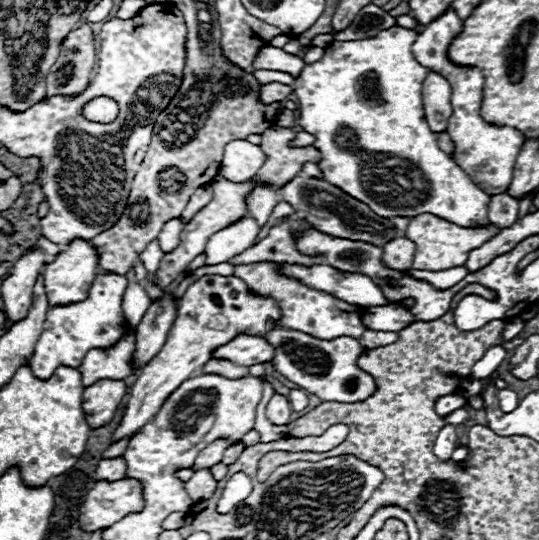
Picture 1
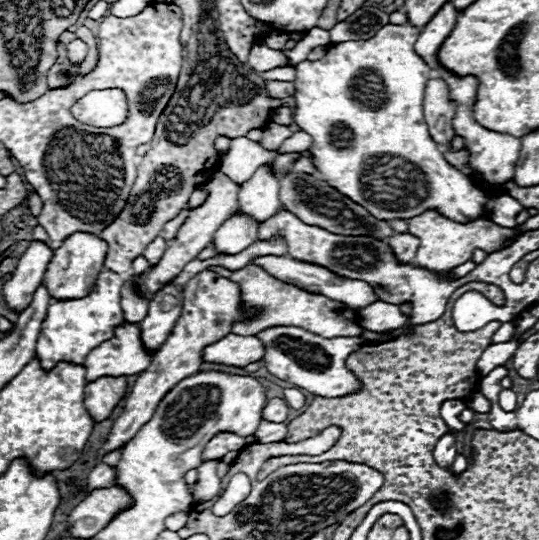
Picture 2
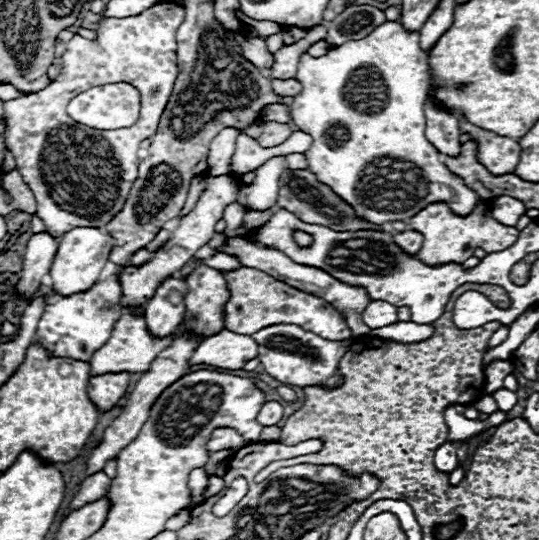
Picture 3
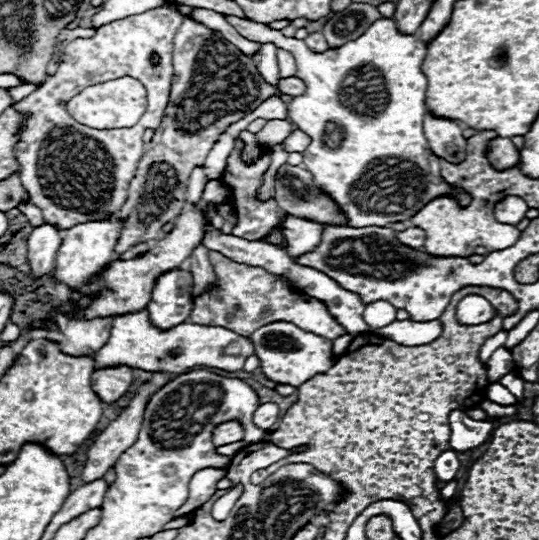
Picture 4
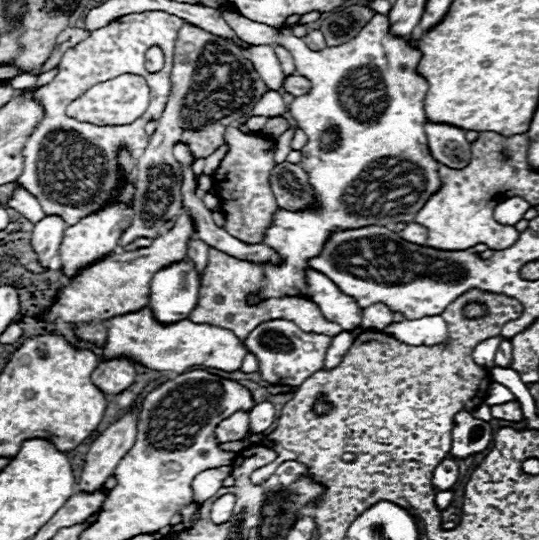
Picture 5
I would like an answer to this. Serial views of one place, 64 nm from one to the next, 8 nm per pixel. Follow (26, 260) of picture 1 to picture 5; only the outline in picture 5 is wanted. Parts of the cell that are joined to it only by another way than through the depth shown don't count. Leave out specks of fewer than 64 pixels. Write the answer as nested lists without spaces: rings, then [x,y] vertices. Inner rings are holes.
[[[58,214],[44,216],[40,222],[34,224],[32,244],[44,266],[50,266],[50,262],[58,256],[58,248],[60,248],[66,228],[68,228],[66,222]]]

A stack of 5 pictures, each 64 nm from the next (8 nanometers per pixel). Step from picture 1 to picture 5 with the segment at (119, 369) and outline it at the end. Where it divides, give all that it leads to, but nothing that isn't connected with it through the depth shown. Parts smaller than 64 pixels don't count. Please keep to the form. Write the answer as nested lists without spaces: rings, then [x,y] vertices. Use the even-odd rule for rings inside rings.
[[[144,306],[138,312],[128,312],[124,316],[116,316],[110,320],[106,352],[102,358],[114,356],[130,356],[134,362],[140,362],[152,370],[170,370],[174,374],[182,374],[190,366],[218,368],[224,372],[240,370],[246,346],[234,338],[232,332],[210,326],[210,324],[194,324],[190,320],[180,320],[172,324],[160,324],[152,310]]]

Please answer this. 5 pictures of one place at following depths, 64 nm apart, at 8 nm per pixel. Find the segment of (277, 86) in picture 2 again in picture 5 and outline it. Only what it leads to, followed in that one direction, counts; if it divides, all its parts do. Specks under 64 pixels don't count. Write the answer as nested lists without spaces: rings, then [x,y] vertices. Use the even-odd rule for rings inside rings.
[[[288,76],[286,80],[284,80],[284,90],[286,92],[290,92],[290,94],[294,94],[294,96],[302,96],[302,94],[308,94],[310,92],[310,80],[306,78],[306,76]]]

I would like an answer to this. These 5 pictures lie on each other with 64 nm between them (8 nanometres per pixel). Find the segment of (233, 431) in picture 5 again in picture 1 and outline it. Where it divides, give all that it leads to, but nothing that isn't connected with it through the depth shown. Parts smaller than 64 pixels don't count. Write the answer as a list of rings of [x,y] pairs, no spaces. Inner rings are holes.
[[[220,438],[220,440],[214,440],[212,444],[208,444],[196,458],[196,464],[192,470],[198,470],[198,468],[208,468],[208,466],[214,466],[222,460],[224,456],[224,450],[228,446],[232,446],[236,440],[230,440],[230,438]]]

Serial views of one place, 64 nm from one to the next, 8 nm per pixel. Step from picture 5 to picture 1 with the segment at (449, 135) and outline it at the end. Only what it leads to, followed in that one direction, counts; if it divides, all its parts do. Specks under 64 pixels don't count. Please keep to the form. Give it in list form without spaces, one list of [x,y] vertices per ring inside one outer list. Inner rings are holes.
[[[430,72],[430,76],[426,76],[422,84],[422,96],[424,96],[424,112],[430,124],[430,130],[434,130],[436,134],[446,132],[448,118],[452,116],[448,80],[444,80],[436,72]]]

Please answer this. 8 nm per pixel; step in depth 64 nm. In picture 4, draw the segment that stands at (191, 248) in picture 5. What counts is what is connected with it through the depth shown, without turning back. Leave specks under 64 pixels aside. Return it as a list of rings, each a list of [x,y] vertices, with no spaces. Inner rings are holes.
[[[198,244],[184,264],[190,264],[188,268],[190,268],[192,278],[194,278],[194,290],[192,290],[194,296],[204,292],[208,288],[208,284],[216,280],[212,264],[208,260],[208,248],[204,244]]]

